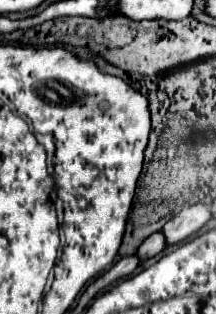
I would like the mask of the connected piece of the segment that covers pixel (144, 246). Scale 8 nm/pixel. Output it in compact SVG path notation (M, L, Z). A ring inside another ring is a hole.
M157 231L157 233L153 233L151 237L147 237L147 239L141 243L137 255L145 261L145 259L155 257L155 255L159 255L161 251L165 251L165 247L167 247L167 239L165 239L165 235L163 235L161 231Z

